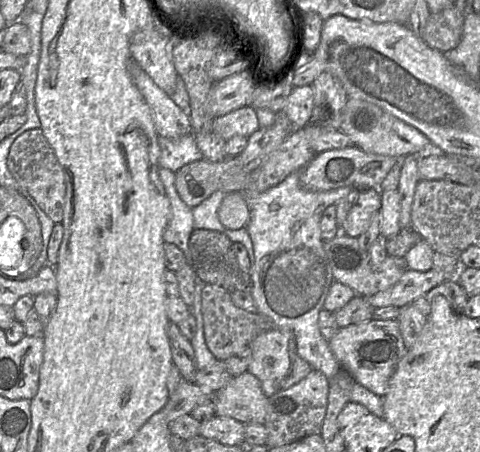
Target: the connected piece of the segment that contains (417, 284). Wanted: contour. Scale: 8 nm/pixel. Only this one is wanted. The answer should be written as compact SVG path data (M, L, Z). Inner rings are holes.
M434 268L426 272L407 270L389 289L364 298L373 308L386 306L401 308L445 282L449 275Z

